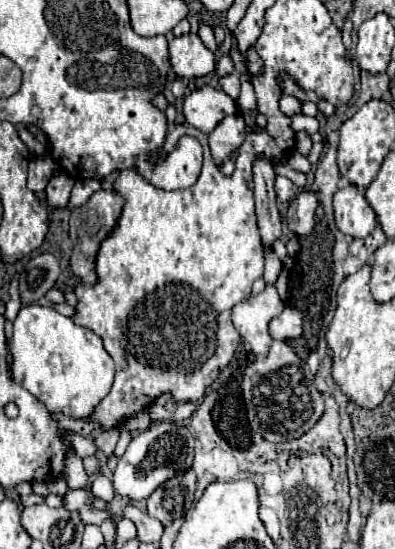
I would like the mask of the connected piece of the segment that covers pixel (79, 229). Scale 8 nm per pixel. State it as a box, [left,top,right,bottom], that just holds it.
[69,190,125,286]

